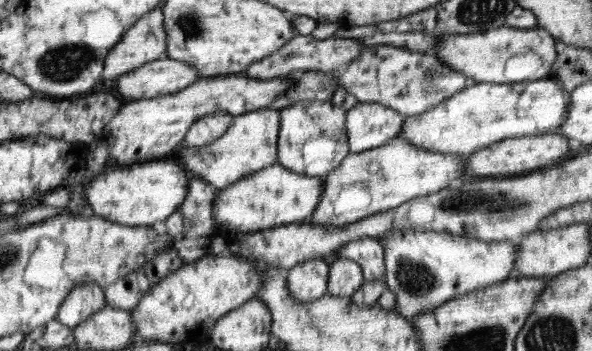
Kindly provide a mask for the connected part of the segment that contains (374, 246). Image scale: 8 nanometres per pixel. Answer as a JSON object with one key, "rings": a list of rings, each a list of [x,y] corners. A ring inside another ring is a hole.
{"rings":[[[373,238],[351,241],[339,250],[337,257],[356,261],[362,267],[365,282],[383,280],[383,277],[386,276],[384,247],[380,241]]]}

